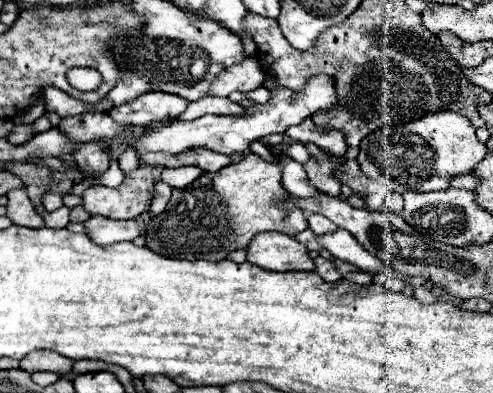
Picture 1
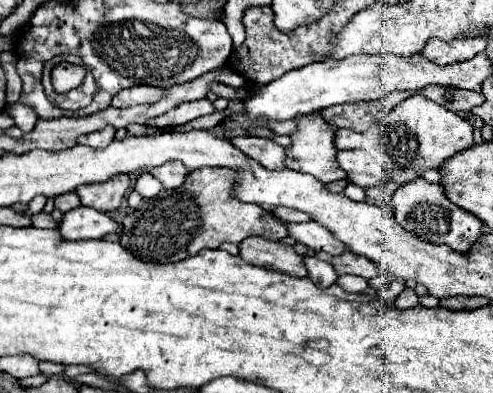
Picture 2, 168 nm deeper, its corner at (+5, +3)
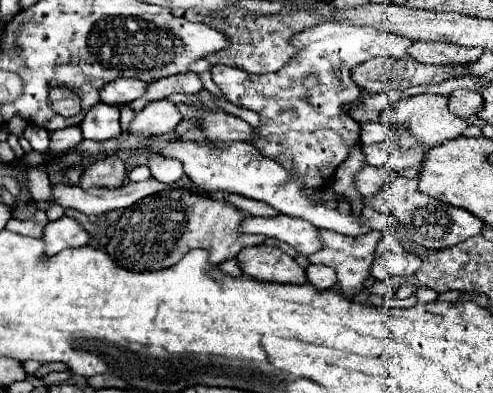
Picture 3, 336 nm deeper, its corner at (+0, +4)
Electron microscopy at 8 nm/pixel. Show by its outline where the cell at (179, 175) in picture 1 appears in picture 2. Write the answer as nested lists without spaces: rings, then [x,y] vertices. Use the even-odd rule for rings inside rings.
[[[169,161],[169,163],[161,165],[161,167],[151,169],[151,175],[157,177],[163,183],[165,189],[177,189],[183,183],[183,179],[185,179],[187,173],[189,171],[179,161]]]

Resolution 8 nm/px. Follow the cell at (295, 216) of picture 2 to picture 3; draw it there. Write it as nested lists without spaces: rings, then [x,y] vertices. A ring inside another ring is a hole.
[[[222,196],[222,198],[228,200],[228,202],[232,202],[236,208],[244,210],[250,216],[278,216],[280,214],[280,212],[276,212],[268,204],[260,204],[260,202],[254,202],[254,200],[244,200],[242,196]]]

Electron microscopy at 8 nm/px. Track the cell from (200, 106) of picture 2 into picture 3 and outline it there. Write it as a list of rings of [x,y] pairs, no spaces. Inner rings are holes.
[[[156,100],[146,104],[144,110],[136,112],[130,132],[142,134],[142,136],[158,136],[174,130],[180,120],[182,120],[182,114],[174,102]]]

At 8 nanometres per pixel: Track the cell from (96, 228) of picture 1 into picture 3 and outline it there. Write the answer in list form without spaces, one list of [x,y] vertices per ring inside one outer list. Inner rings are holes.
[[[62,216],[56,222],[48,222],[42,238],[46,240],[48,256],[54,256],[66,248],[86,246],[90,242],[88,230],[76,218],[68,218],[68,216]]]

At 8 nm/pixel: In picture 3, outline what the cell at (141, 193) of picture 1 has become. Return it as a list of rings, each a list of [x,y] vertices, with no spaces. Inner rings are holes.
[[[108,156],[108,160],[98,160],[96,164],[90,164],[84,170],[80,178],[80,186],[84,190],[90,190],[90,188],[116,190],[124,186],[124,178],[126,178],[124,162],[116,160],[116,156]]]

